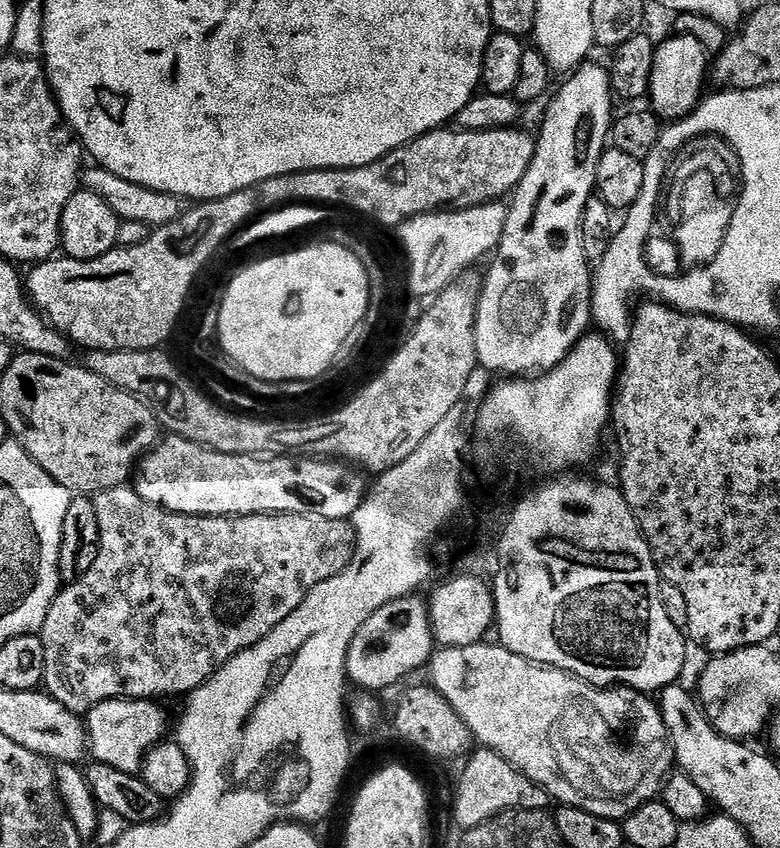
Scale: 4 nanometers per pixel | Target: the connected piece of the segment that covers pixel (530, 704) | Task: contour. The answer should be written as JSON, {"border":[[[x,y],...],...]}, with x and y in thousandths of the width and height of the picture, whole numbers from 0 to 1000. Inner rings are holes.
{"border":[[[617,757],[608,762],[592,762],[591,764],[576,764],[565,768],[564,774],[564,805],[563,816],[587,847],[599,856],[612,879],[628,882],[641,890],[645,896],[654,899],[671,915],[679,917],[690,927],[703,933],[709,945],[731,953],[745,953],[756,960],[767,960],[772,965],[799,968],[818,950],[842,942],[847,938],[851,921],[856,919],[864,906],[862,890],[862,874],[856,870],[856,862],[851,855],[851,848],[846,844],[845,834],[836,830],[835,824],[827,823],[814,814],[781,814],[774,809],[755,809],[750,803],[731,800],[727,792],[718,788],[705,788],[701,783],[686,783],[683,778],[669,776],[654,767],[649,767],[640,758]]]}

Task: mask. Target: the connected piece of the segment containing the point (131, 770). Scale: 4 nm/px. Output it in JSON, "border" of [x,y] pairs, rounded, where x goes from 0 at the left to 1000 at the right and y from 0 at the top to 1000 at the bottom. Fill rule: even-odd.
{"border":[[[137,825],[126,828],[110,841],[113,881],[123,901],[146,903],[168,915],[185,904],[185,892],[199,877],[206,876],[215,863],[215,844],[209,829],[200,825]]]}

